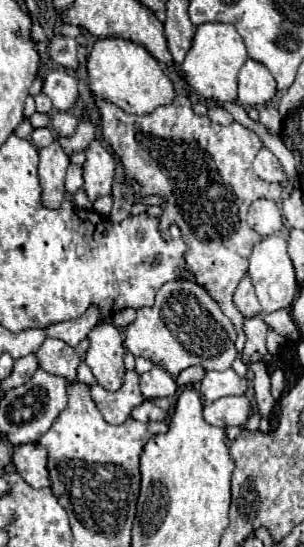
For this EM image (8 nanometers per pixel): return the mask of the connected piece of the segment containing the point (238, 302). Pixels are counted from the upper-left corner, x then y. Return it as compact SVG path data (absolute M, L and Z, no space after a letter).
M249 274L243 276L243 280L239 282L239 286L237 286L235 294L233 294L233 302L235 302L235 306L241 310L241 314L245 318L257 316L261 312L261 304L259 304L259 300L255 296L255 290L253 290Z

